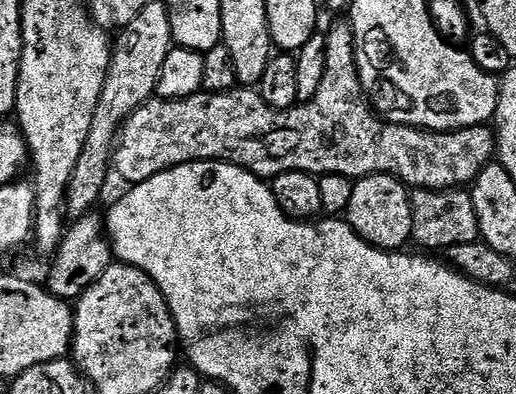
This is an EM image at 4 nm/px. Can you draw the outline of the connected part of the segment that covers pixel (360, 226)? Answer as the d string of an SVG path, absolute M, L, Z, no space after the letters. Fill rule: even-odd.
M364 176L354 184L344 219L357 236L374 248L402 250L412 240L411 189L394 176Z

